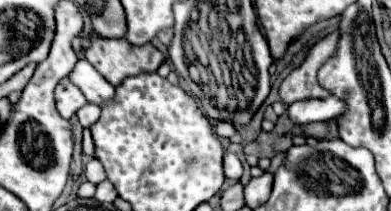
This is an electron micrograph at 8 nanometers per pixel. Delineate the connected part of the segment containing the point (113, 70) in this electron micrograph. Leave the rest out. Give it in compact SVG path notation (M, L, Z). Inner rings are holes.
M94 37L84 57L102 73L112 85L120 85L128 75L142 71L156 71L164 61L164 55L152 45L132 45L124 39Z

